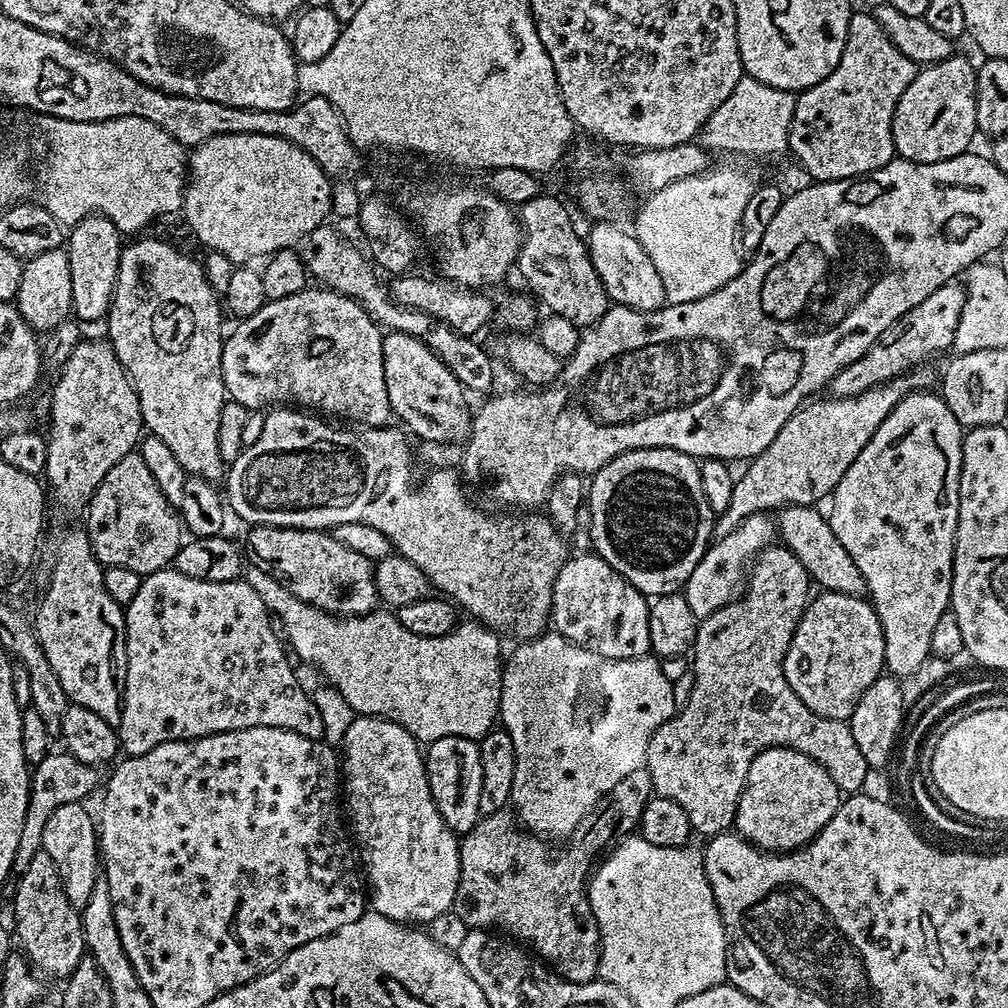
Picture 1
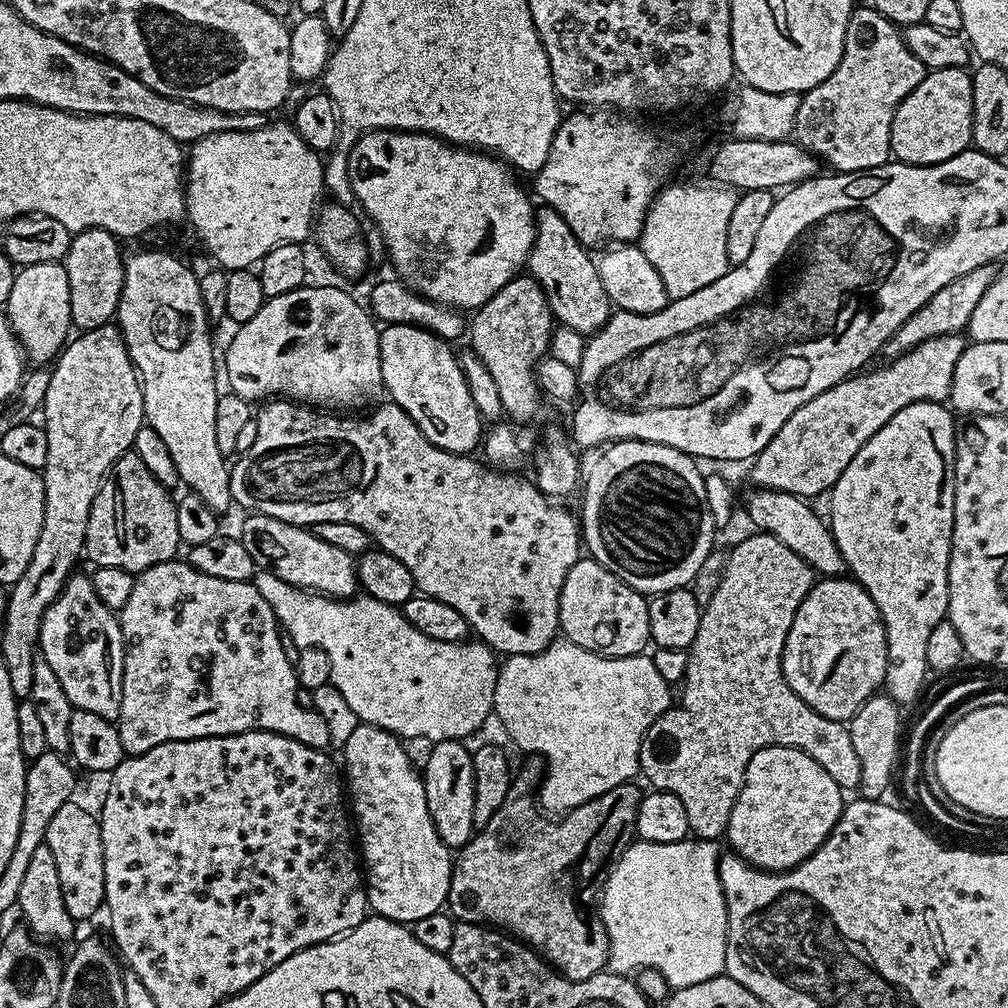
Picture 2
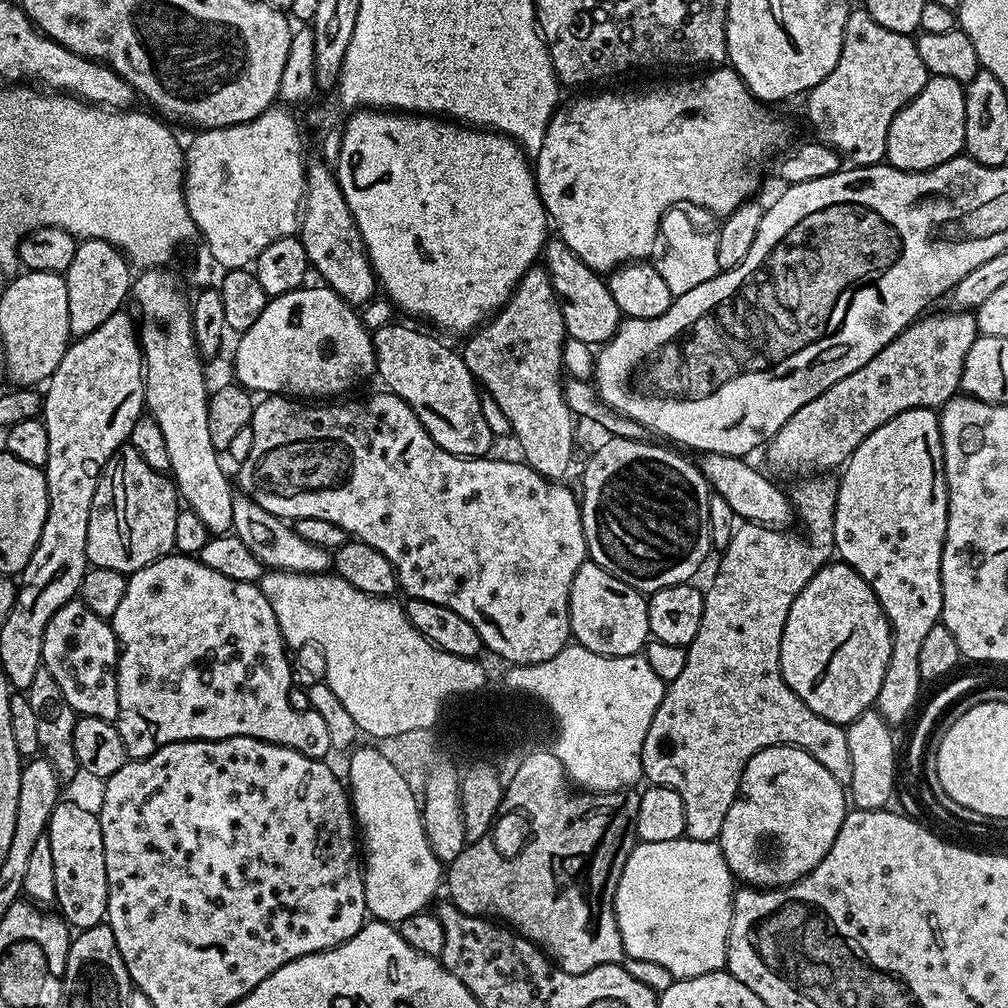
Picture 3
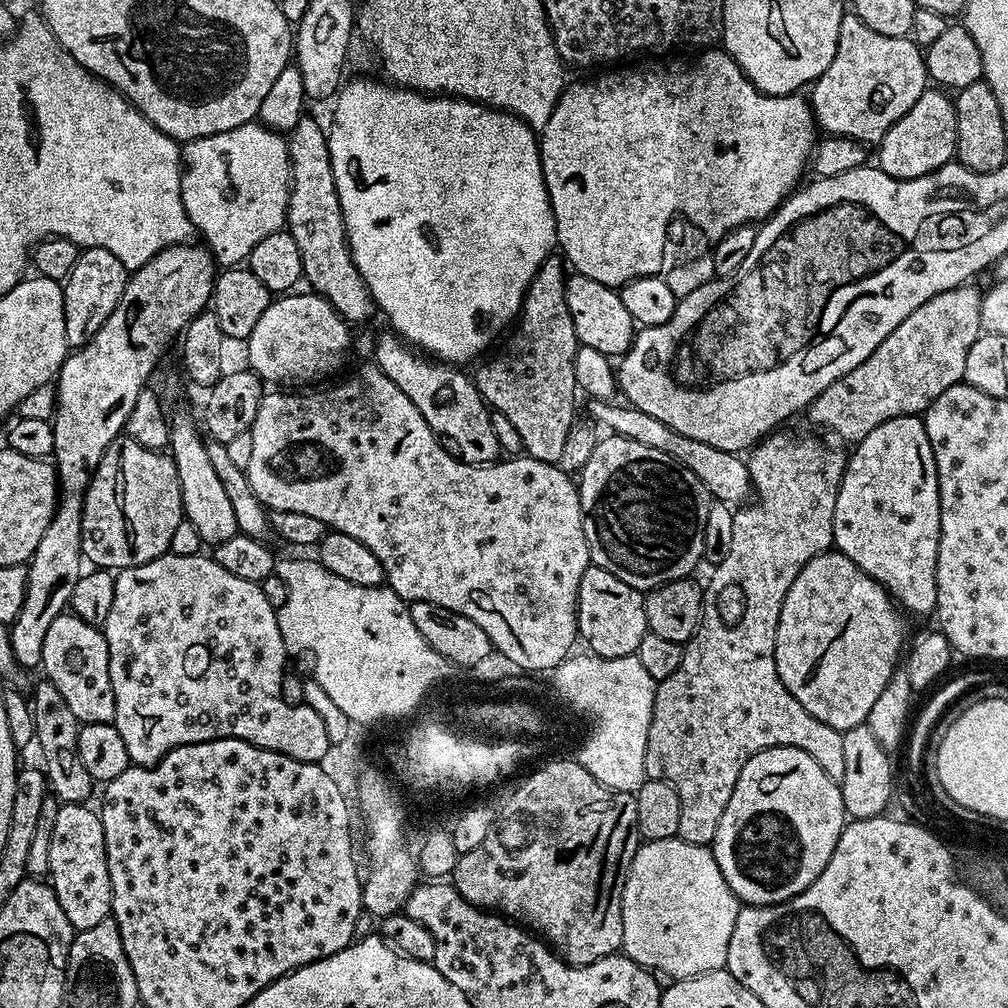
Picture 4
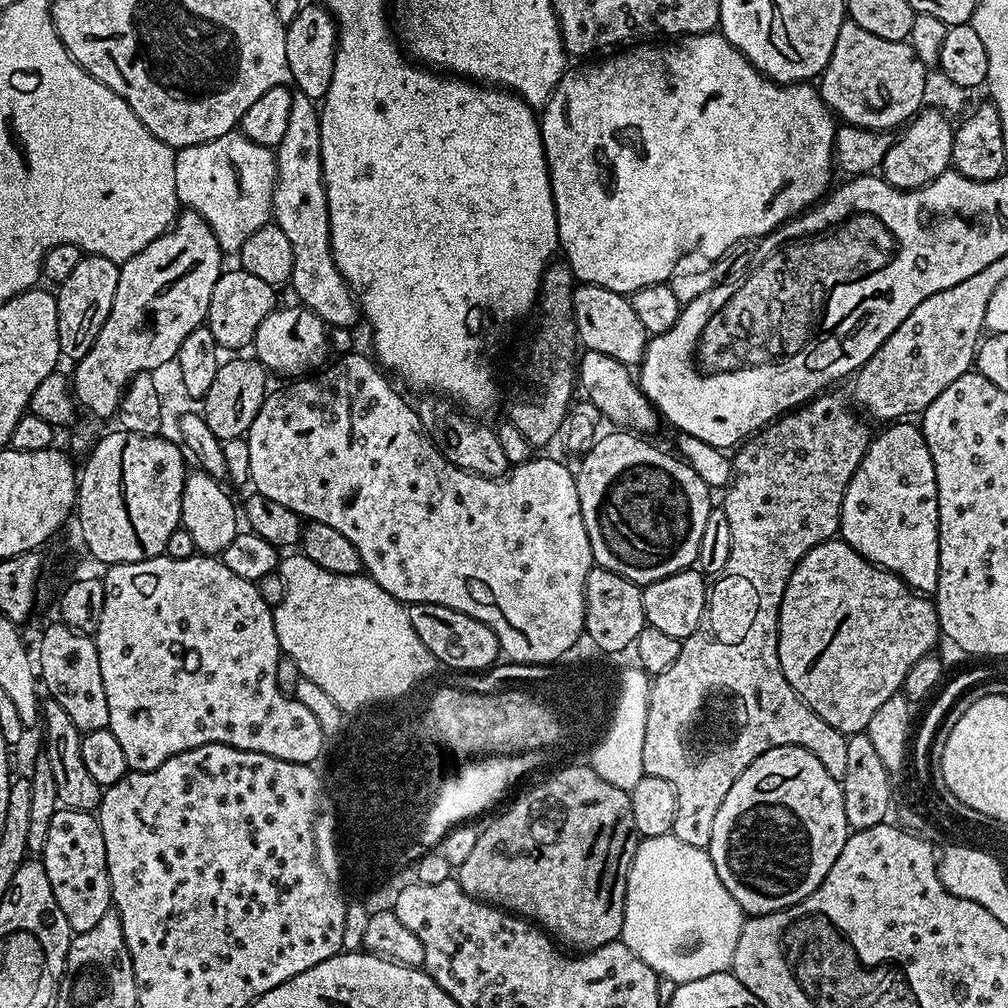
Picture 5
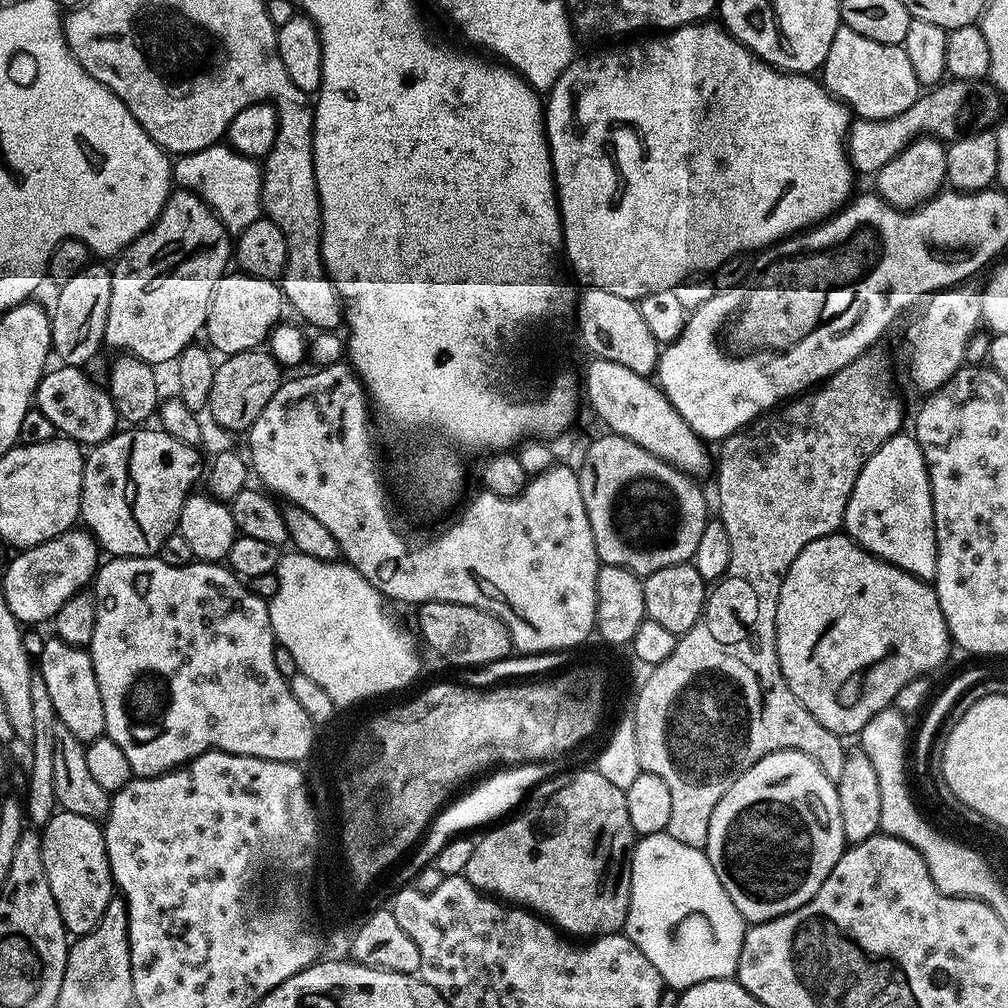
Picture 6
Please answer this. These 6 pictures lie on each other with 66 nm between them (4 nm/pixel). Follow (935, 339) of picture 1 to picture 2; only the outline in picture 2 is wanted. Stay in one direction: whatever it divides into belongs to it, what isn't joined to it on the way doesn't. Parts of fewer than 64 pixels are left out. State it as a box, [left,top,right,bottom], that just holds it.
[883,263,998,358]

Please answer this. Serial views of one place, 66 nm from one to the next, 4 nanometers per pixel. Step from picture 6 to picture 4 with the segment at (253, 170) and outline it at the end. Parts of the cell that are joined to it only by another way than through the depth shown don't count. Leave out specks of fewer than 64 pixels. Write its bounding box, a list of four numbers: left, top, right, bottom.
[180,122,291,268]

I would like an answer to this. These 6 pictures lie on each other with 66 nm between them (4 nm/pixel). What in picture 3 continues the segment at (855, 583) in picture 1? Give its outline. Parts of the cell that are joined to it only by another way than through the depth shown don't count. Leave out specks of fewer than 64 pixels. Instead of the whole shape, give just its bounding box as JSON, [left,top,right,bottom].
[698,453,794,530]

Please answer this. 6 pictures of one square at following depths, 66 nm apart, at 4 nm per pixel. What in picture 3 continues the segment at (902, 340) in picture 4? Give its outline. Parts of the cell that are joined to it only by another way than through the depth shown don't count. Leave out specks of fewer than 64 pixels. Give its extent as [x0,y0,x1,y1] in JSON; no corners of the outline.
[766,310,978,474]

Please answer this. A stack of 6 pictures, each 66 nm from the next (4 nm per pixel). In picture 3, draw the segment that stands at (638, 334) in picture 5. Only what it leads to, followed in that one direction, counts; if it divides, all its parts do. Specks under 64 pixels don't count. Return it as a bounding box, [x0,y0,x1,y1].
[542,238,622,346]

